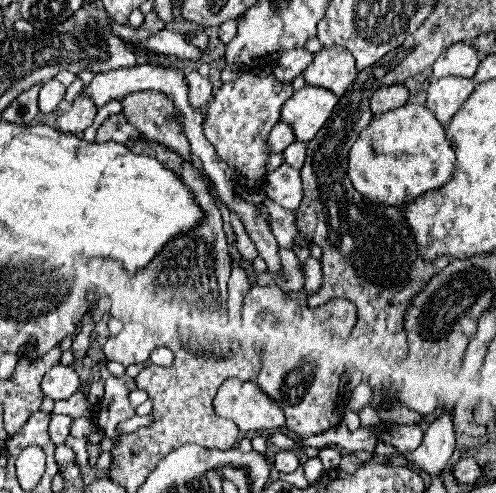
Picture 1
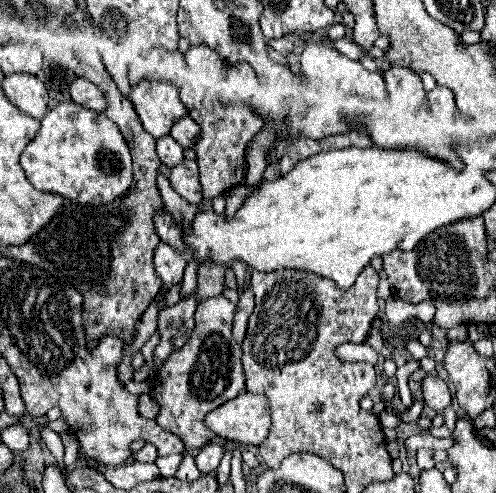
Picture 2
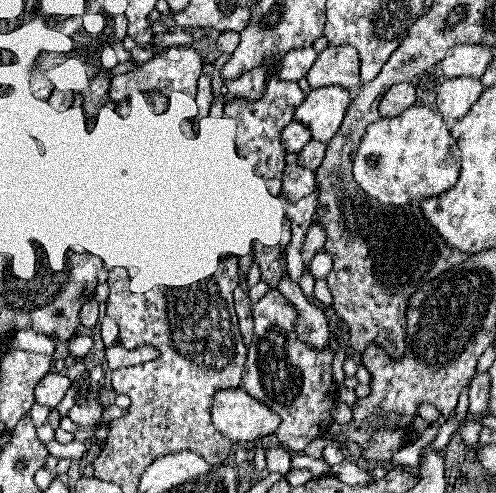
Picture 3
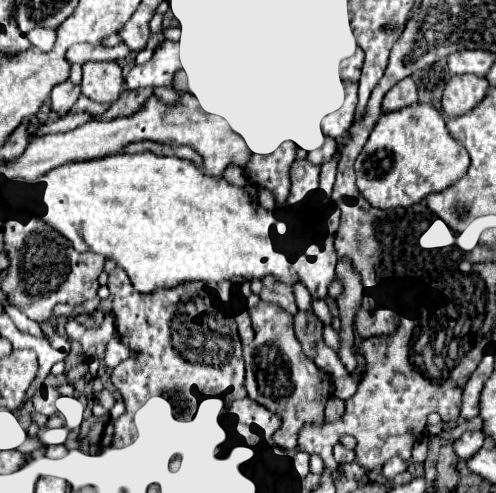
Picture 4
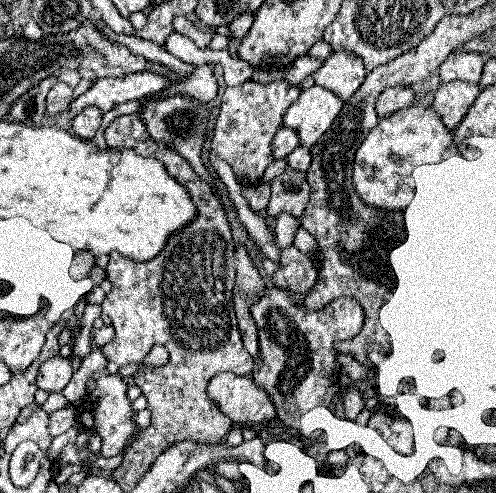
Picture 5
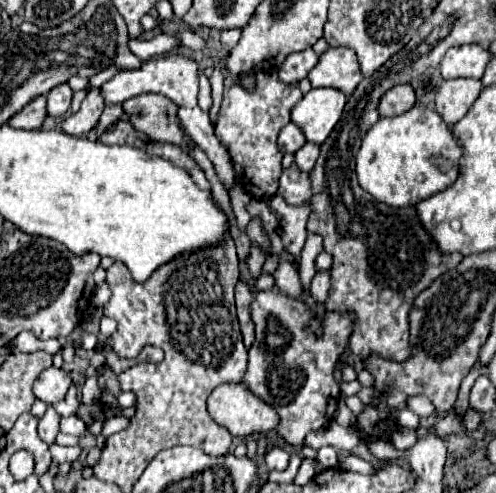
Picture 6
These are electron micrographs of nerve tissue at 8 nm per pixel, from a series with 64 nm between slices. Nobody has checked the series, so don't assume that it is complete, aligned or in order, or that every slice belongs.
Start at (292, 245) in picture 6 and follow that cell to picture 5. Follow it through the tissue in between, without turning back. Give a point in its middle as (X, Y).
(285, 234)

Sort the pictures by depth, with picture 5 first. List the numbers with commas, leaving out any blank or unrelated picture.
5, 1, 6, 3, 2, 4

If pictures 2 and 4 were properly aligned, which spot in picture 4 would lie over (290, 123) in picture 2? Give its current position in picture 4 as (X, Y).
(196, 125)

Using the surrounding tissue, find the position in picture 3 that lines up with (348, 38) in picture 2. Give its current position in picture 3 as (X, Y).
(156, 36)

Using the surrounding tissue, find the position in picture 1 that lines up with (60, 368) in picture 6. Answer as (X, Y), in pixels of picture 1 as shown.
(67, 370)

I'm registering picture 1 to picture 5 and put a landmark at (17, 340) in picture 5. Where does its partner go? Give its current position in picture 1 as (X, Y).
(24, 342)

